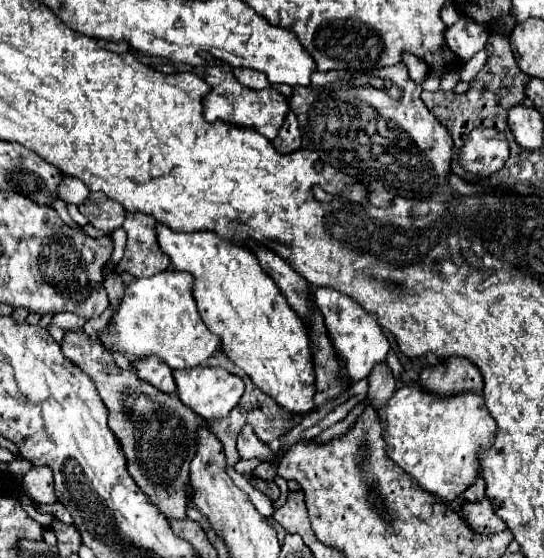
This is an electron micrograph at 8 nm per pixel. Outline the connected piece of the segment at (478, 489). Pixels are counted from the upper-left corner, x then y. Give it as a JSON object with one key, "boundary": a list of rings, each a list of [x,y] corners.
{"boundary":[[[477,477],[477,483],[473,483],[469,487],[469,491],[465,491],[463,495],[467,501],[481,501],[485,497],[485,481],[481,477]]]}

